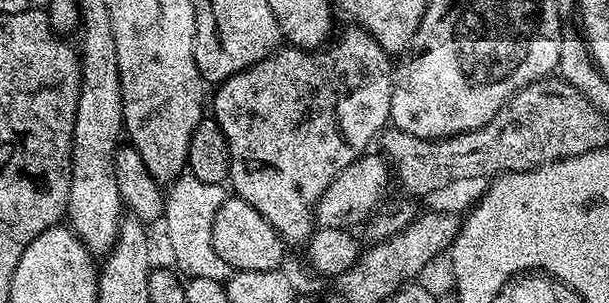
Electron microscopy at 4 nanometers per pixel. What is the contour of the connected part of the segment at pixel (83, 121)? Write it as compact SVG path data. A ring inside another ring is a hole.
M109 23L102 24L82 26L84 29L83 49L81 48L79 53L79 98L71 140L71 186L65 214L66 220L71 220L71 232L95 259L105 258L114 247L121 214L125 209L118 193L113 167L114 151L121 144L125 133L121 79L117 67L117 43L113 39L113 27Z

